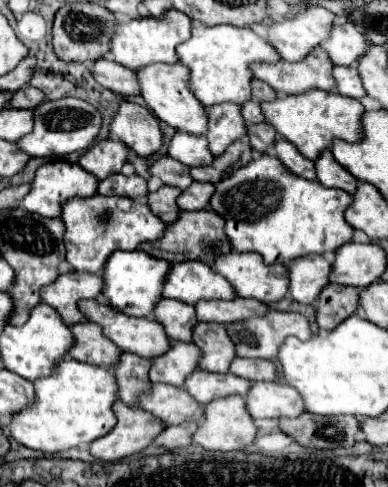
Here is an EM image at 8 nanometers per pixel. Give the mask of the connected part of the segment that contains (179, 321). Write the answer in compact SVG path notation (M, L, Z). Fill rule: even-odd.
M162 298L154 306L154 320L160 322L166 330L166 336L170 340L182 340L182 342L192 342L192 328L196 326L196 314L194 306L184 304L180 300L170 300Z

